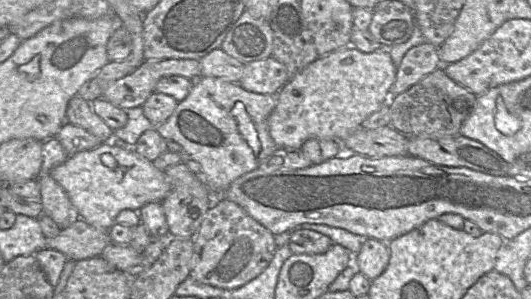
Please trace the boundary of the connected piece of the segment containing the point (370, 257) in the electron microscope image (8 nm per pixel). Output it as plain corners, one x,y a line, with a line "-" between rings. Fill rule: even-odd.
365,238
360,251
354,255
353,264
369,280
380,276
390,259
388,243
375,238

